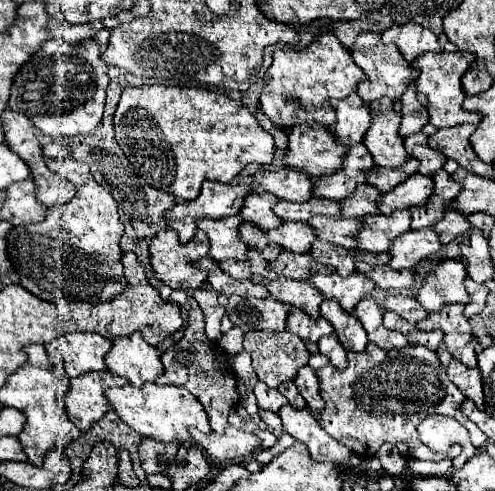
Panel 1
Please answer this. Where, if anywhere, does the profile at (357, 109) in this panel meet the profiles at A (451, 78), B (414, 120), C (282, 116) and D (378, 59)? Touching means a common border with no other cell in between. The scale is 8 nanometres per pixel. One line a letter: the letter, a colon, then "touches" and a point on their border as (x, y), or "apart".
A: apart
B: apart
C: touches (334, 106)
D: touches (362, 97)

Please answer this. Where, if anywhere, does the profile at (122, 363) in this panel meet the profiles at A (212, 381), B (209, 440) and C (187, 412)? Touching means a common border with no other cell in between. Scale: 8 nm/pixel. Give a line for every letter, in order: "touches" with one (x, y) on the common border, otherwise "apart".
A: touches (163, 368)
B: apart
C: touches (141, 385)

